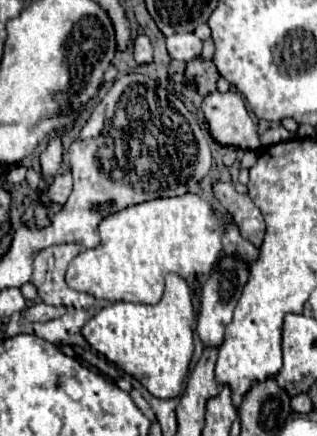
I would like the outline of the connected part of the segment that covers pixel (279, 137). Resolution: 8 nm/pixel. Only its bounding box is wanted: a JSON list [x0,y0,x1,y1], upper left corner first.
[260,125,291,147]

